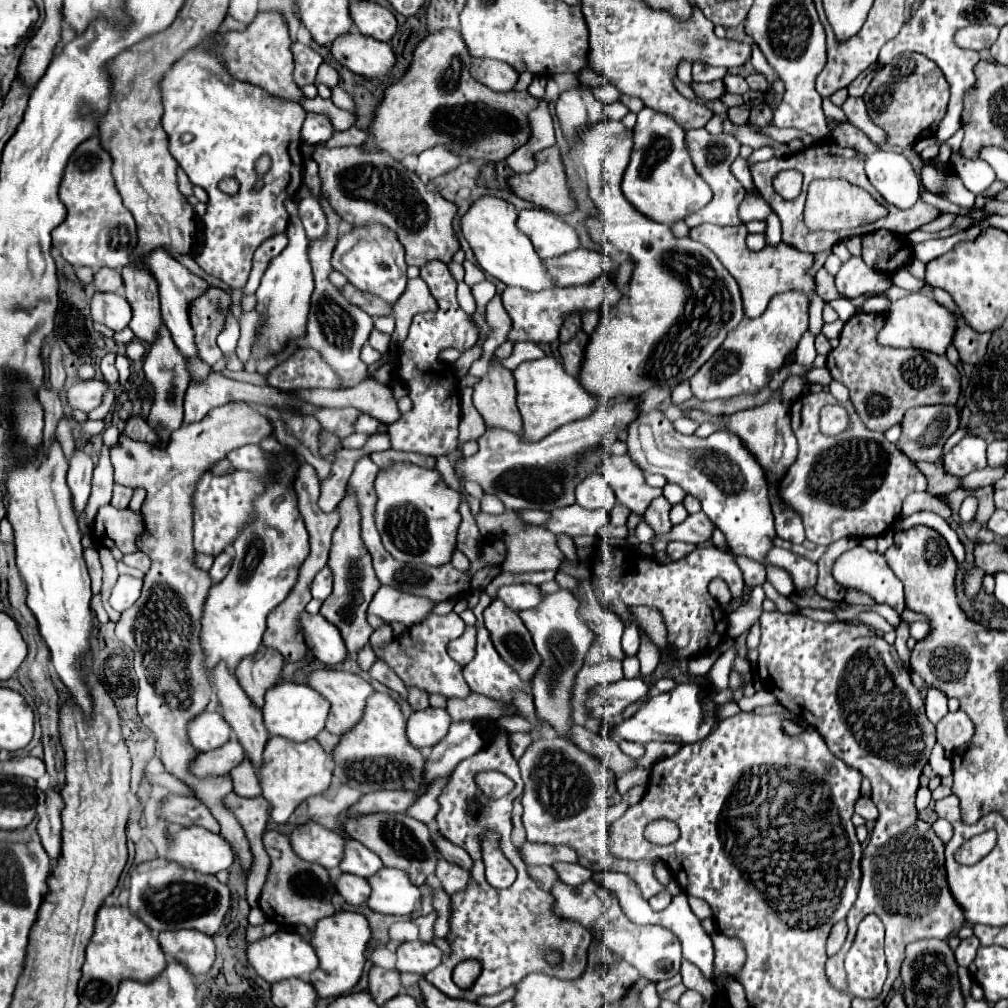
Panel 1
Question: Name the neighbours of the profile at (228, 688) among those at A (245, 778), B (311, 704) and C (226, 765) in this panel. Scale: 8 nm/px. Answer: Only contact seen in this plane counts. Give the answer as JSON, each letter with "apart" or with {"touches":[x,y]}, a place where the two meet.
{"A":{"touches":[251,761]},"B":{"touches":[263,723]},"C":{"touches":[240,744]}}

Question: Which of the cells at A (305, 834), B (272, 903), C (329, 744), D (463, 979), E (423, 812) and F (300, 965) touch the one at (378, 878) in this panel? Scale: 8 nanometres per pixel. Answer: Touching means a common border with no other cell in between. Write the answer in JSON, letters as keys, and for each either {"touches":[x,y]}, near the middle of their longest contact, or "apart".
{"A":"apart","B":"apart","C":"apart","D":"apart","E":"apart","F":"apart"}

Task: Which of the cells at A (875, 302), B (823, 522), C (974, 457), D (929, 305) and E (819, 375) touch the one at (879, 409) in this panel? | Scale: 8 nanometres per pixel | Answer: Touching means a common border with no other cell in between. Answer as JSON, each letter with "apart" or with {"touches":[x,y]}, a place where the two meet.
{"A":{"touches":[870,313]},"B":{"touches":[862,421]},"C":"apart","D":{"touches":[901,348]},"E":{"touches":[829,371]}}

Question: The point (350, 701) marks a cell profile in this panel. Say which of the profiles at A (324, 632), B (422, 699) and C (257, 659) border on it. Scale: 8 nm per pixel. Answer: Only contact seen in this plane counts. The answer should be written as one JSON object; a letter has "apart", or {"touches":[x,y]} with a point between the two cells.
{"A":{"touches":[327,666]},"B":"apart","C":"apart"}

